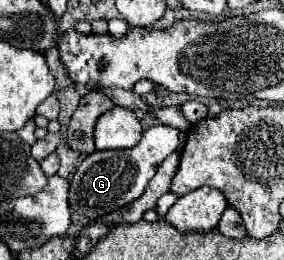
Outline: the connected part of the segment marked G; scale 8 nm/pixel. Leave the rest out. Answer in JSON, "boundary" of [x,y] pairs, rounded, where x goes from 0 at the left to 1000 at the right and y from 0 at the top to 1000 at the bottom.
{"boundary":[[[553,477],[553,485],[518,492],[496,546],[468,569],[377,577],[377,585],[335,577],[285,623],[285,638],[271,646],[271,662],[250,692],[250,723],[243,723],[250,800],[278,831],[342,846],[349,831],[391,823],[398,808],[461,785],[511,738],[511,715],[546,677],[567,623],[602,585],[616,585],[623,562],[630,562],[630,500],[581,485],[581,477]]]}

